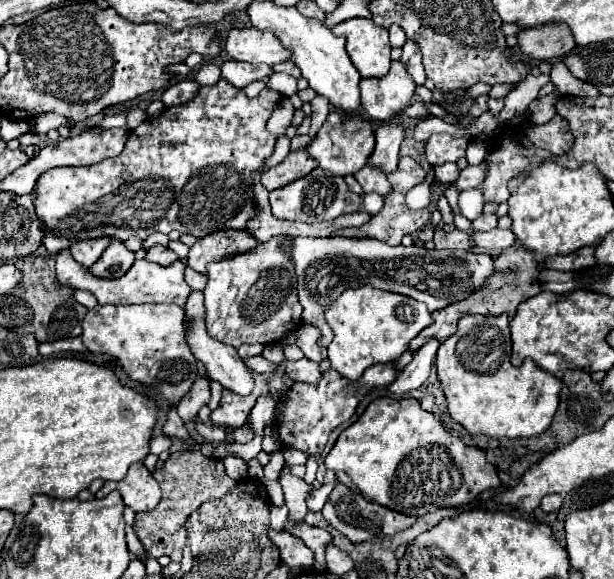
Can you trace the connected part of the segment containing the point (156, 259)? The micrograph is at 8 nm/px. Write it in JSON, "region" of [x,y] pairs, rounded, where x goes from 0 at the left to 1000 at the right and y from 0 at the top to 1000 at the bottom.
{"region":[[[254,423],[254,427],[244,427],[241,430],[238,447],[248,451],[248,454],[257,454],[257,458],[280,458],[290,444],[287,444],[287,437],[280,430],[264,427],[264,423]]]}

